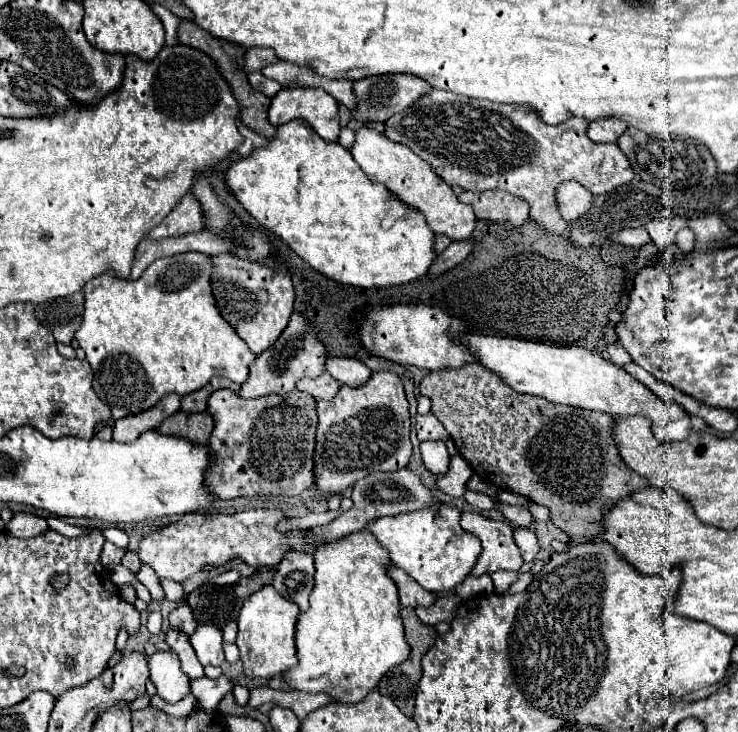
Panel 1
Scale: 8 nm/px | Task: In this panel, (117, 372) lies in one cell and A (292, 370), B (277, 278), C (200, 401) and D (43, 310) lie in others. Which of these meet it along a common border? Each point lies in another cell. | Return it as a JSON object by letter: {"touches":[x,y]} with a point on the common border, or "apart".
{"A":{"touches":[249,371]},"B":{"touches":[222,315]},"C":{"touches":[210,381]},"D":{"touches":[82,313]}}

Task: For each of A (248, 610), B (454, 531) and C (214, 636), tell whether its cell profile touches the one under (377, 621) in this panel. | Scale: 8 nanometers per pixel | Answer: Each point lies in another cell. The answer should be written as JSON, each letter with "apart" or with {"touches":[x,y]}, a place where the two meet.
{"A":{"touches":[294,644]},"B":{"touches":[381,545]},"C":"apart"}

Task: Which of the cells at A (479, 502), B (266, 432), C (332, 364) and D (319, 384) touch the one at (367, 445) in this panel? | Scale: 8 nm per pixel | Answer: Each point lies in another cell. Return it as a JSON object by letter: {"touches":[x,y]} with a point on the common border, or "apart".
{"A":"apart","B":{"touches":[314,445]},"C":{"touches":[357,386]},"D":{"touches":[332,399]}}

